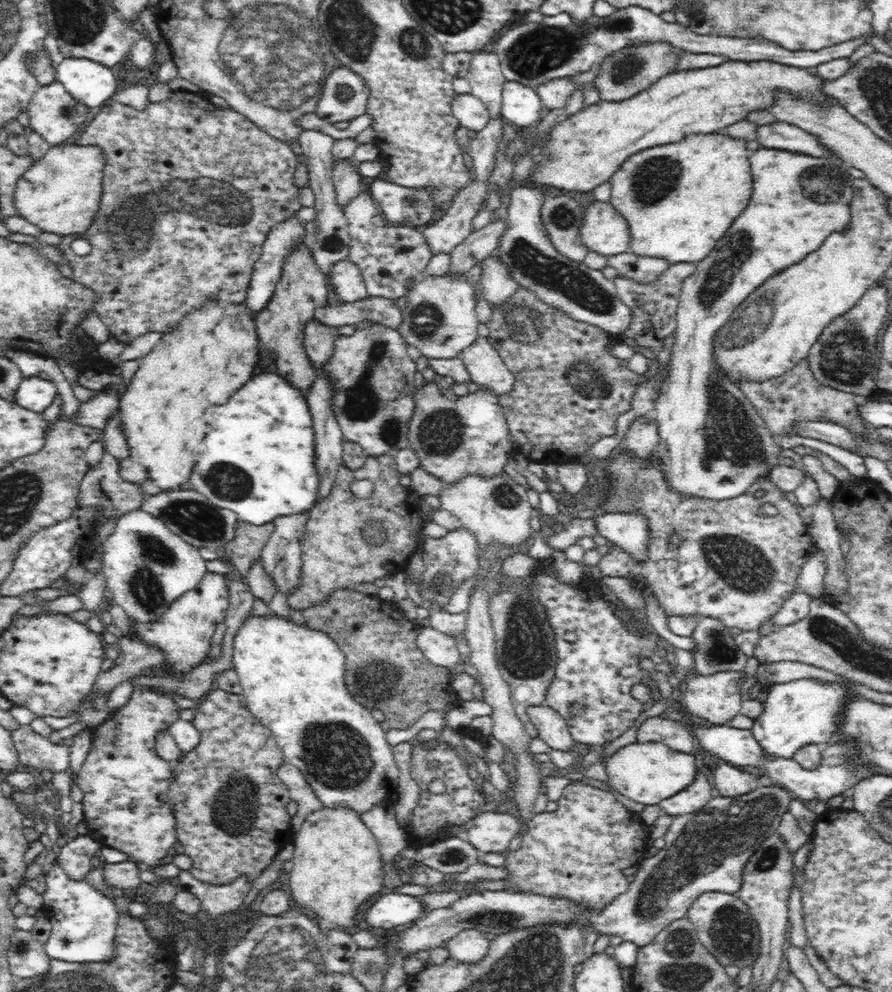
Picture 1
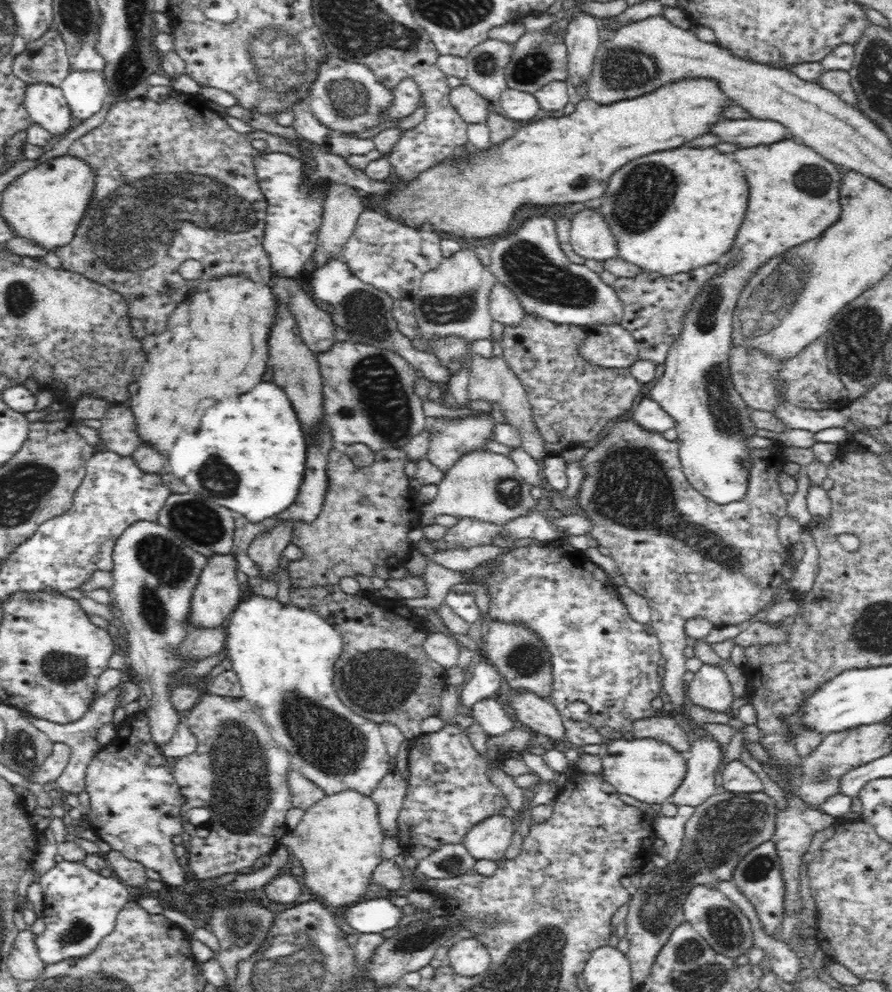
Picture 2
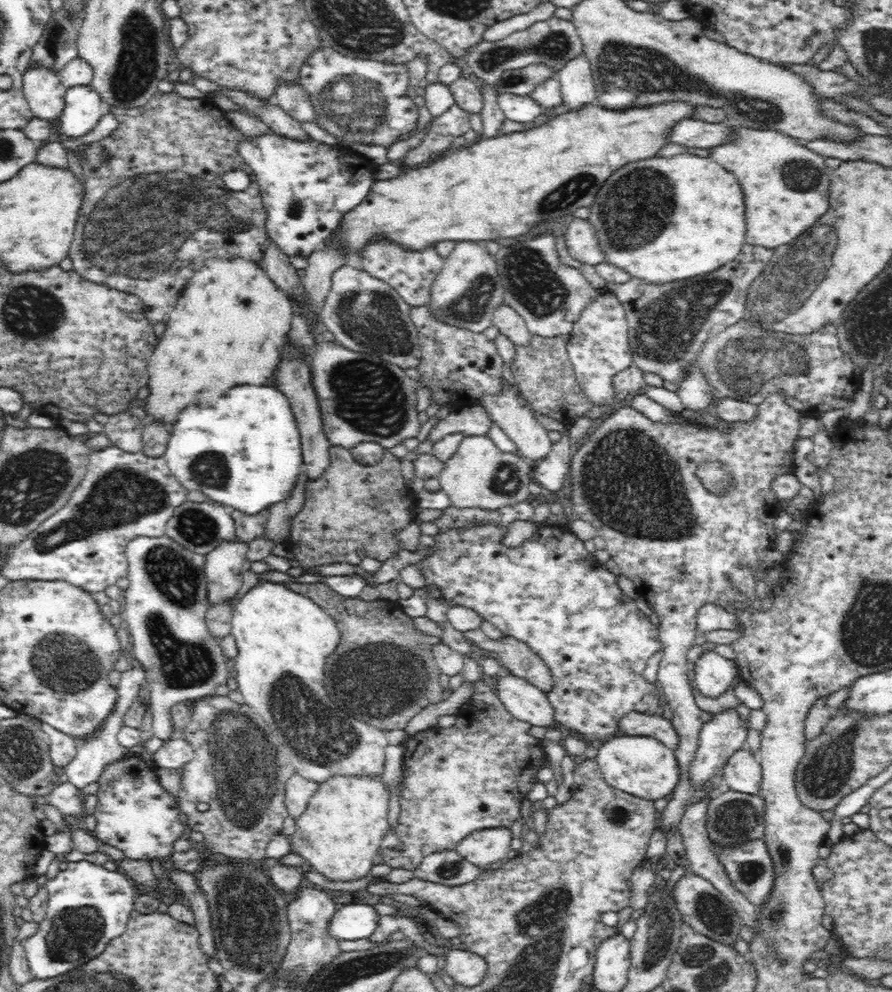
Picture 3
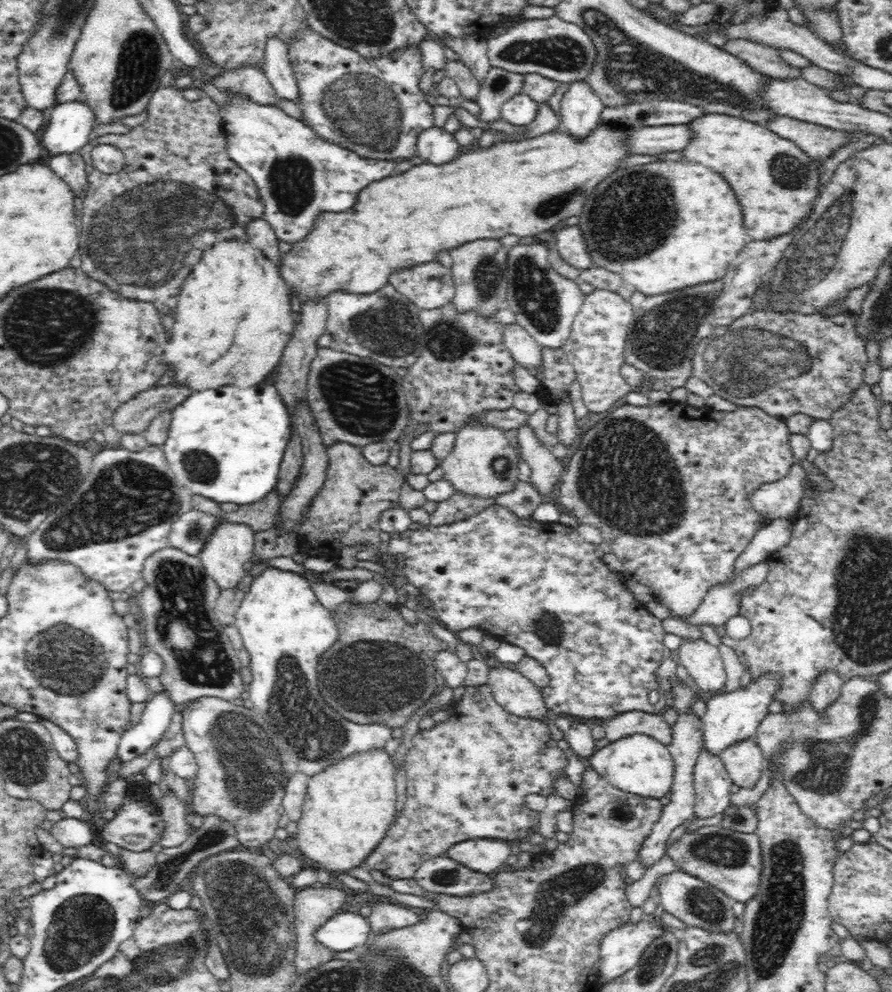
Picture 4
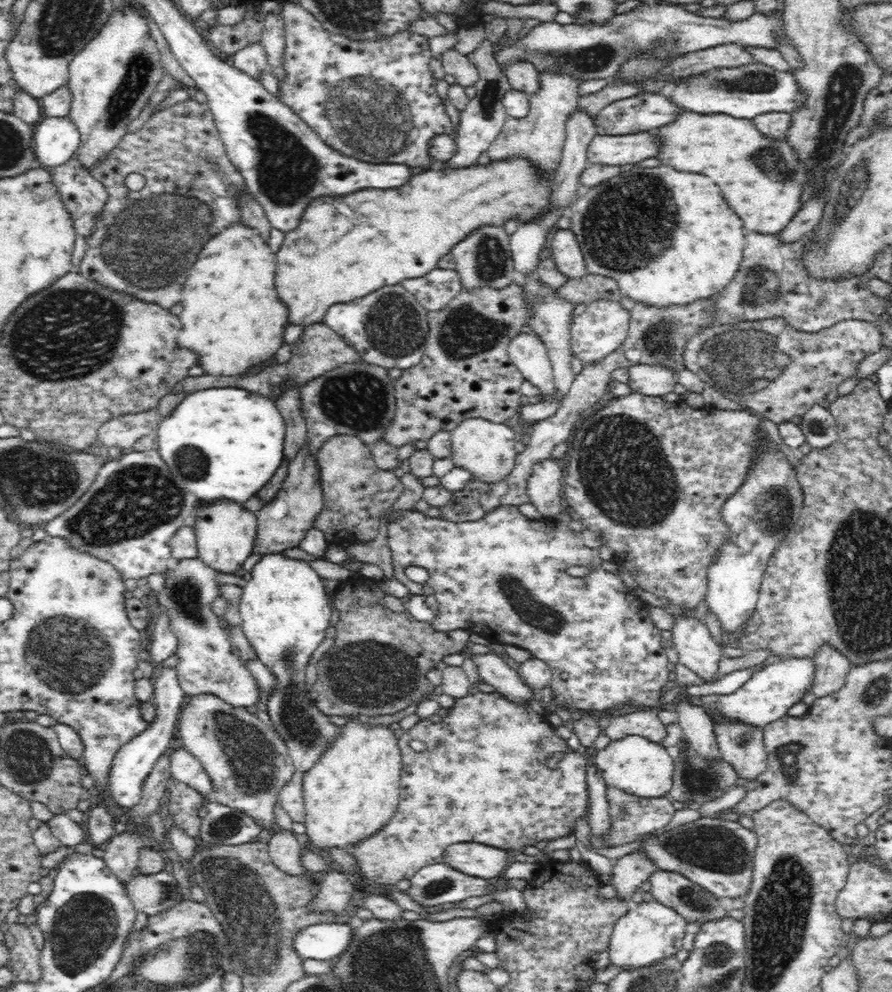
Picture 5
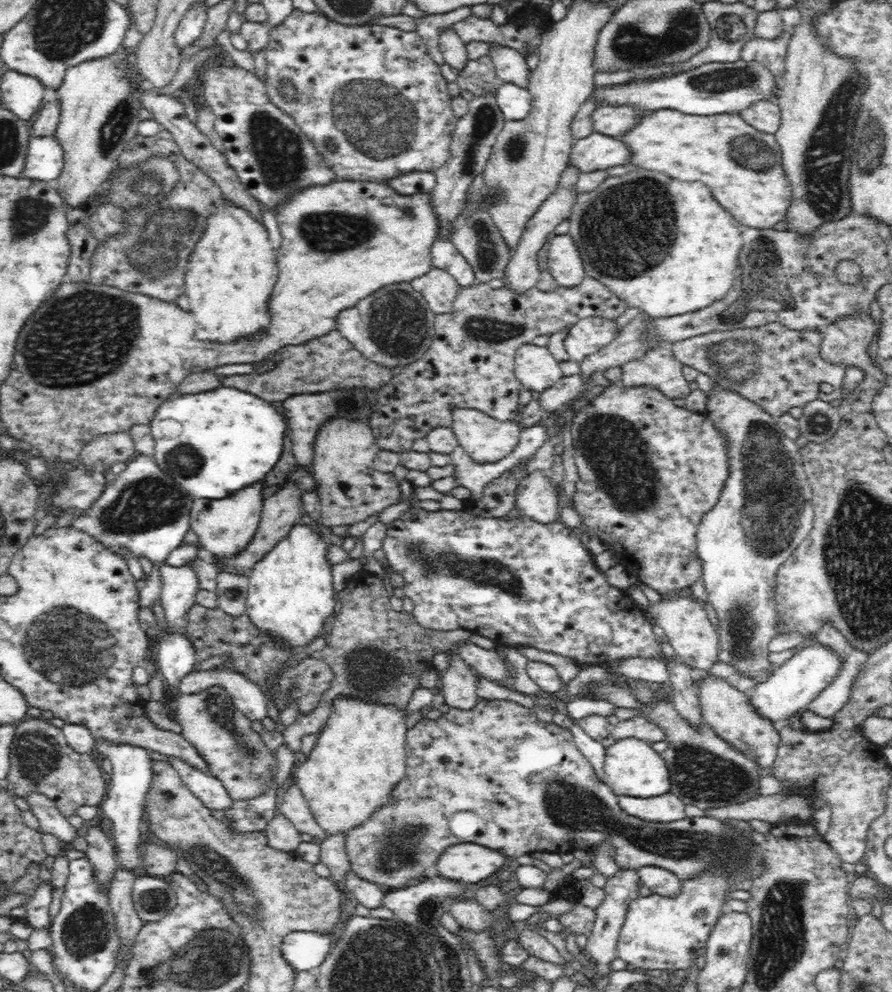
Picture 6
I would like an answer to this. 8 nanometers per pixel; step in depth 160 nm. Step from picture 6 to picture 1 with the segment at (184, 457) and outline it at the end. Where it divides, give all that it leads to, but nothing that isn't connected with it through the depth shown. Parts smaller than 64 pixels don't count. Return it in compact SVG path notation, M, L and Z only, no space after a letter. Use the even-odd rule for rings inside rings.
M272 372L258 374L242 392L236 392L216 410L216 426L204 438L206 454L194 466L194 490L208 498L210 504L234 512L239 521L254 525L273 522L278 516L308 513L319 502L319 475L316 474L316 444L312 414L306 400Z

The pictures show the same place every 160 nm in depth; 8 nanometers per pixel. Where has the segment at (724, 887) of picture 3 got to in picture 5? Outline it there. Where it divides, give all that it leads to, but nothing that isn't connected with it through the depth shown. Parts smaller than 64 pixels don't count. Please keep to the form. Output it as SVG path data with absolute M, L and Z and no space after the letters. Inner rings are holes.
M679 698L672 703L672 709L677 711L676 722L683 730L683 739L694 752L710 759L722 758L715 740L714 725L711 717L697 703L686 698Z

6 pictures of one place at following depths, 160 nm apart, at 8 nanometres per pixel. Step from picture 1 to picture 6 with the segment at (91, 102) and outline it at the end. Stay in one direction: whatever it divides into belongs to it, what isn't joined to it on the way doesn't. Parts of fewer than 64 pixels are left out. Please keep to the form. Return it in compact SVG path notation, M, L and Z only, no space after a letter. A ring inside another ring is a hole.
M54 135L32 136L22 175L28 179L54 183L62 172L63 152Z

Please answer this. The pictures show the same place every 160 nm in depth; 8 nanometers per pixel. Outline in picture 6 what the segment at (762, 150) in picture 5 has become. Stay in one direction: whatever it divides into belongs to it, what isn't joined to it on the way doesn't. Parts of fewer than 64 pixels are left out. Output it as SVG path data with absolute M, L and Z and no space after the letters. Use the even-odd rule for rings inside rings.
M664 108L644 114L638 122L619 137L619 142L627 148L627 162L656 172L666 172L670 178L678 178L682 182L704 182L710 186L714 198L734 216L744 227L773 229L786 216L787 206L791 202L790 186L783 176L782 159L778 141L773 134L762 133L749 126L738 113L719 113L715 116L697 116ZM744 158L754 158L752 162L760 162L762 168L742 164Z

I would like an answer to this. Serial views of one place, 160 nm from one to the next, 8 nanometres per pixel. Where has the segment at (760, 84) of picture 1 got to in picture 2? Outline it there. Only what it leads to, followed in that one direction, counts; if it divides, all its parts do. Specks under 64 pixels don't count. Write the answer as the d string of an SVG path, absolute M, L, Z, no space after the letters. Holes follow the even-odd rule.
M678 84L678 88L659 88L656 91L649 92L648 95L642 95L642 100L619 100L617 103L603 105L595 100L589 98L582 98L572 108L568 110L567 115L562 118L545 118L538 122L532 122L528 126L520 128L518 132L514 133L514 136L508 137L504 141L500 141L500 146L496 148L490 148L486 152L478 152L474 156L474 160L468 164L468 162L443 162L432 166L432 168L426 169L426 172L418 174L414 180L406 182L406 186L398 186L396 192L392 196L388 196L386 200L378 200L374 206L384 210L386 214L390 214L394 218L394 222L402 223L403 226L412 227L414 230L422 224L430 224L434 226L436 230L442 230L442 232L452 232L456 236L462 236L462 238L488 238L488 236L496 236L496 234L502 234L506 232L506 228L510 226L512 222L512 214L520 208L520 206L526 206L528 202L530 204L536 204L536 206L550 206L550 204L568 204L568 202L584 202L584 200L592 200L592 198L600 198L606 192L607 182L610 177L621 166L628 164L631 160L640 158L641 156L652 155L653 152L669 151L678 147L681 147L685 142L698 138L701 134L708 132L708 126L714 124L714 122L723 120L724 108L727 106L726 100L722 100L722 92L718 92L718 88L714 88L714 84Z

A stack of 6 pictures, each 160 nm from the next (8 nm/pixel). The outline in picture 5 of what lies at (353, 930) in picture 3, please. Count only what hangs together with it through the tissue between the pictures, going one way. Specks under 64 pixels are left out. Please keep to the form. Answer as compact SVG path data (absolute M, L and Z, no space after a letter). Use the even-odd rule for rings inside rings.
M318 923L300 930L293 939L293 949L302 959L330 960L340 956L351 944L353 924Z

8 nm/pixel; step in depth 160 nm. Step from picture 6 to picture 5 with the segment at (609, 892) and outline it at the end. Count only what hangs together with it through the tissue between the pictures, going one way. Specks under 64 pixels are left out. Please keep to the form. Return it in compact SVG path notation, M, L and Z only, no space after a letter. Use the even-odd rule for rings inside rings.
M633 851L614 860L610 885L616 888L618 899L629 901L635 890L658 869L642 854Z

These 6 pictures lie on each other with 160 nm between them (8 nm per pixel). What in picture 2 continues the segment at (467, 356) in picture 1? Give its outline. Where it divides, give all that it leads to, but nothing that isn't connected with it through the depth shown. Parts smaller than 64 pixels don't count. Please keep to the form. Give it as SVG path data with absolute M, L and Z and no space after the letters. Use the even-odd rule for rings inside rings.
M477 354L473 360L472 374L469 376L467 386L470 400L487 400L493 404L498 418L518 429L521 434L523 449L537 462L547 455L546 442L533 423L533 411L526 391L518 377L507 366L503 357L494 355L484 358Z

